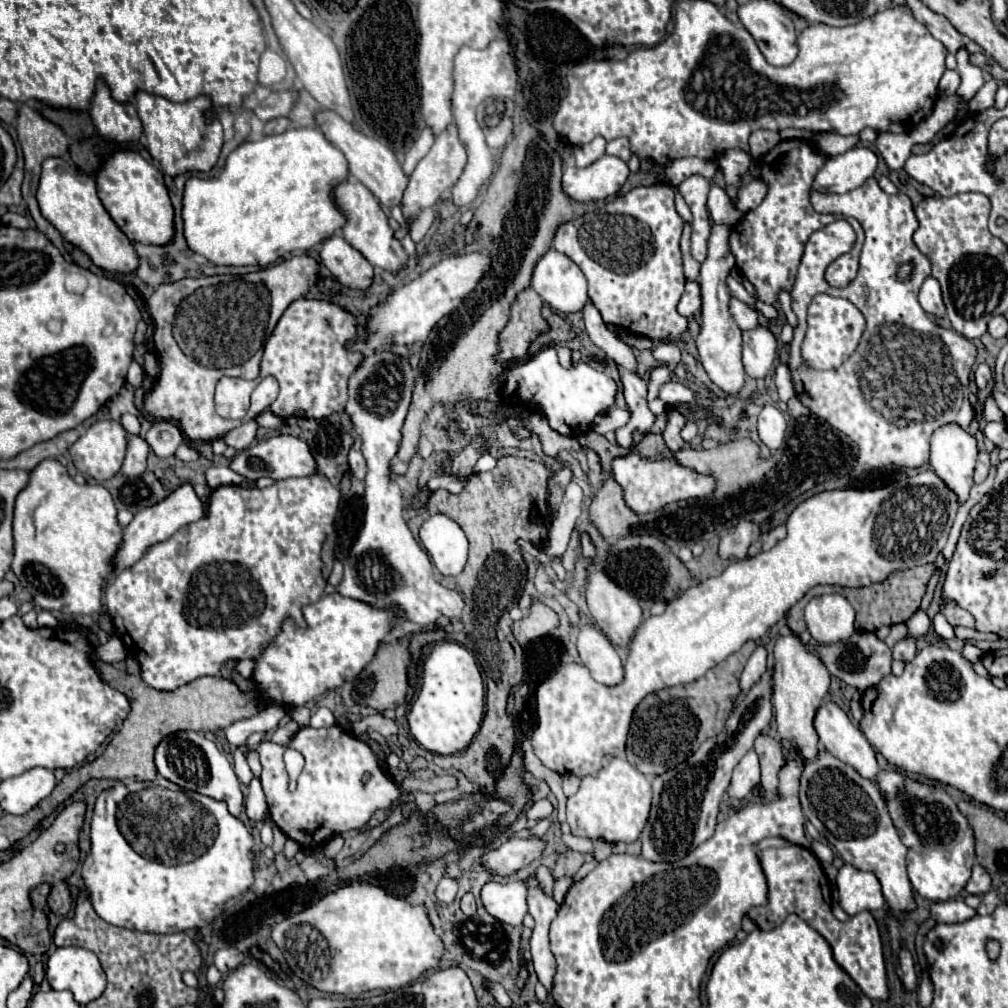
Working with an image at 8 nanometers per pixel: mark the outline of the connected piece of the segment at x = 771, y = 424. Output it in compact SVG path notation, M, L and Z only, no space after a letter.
M764 405L758 415L758 435L760 439L770 447L770 451L776 451L784 439L786 433L786 417L784 413L774 405Z

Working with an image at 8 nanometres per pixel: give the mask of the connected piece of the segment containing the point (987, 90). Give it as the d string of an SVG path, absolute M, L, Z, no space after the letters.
M988 79L986 85L976 93L976 97L970 101L970 113L978 113L978 111L986 111L994 105L994 95L996 95L996 81L994 79Z

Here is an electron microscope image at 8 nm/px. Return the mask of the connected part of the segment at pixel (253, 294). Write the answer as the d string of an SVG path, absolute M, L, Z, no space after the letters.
M296 255L270 269L260 269L256 273L236 277L236 281L234 281L234 275L212 275L212 277L200 275L196 279L182 279L170 285L160 285L146 302L154 325L152 336L154 353L160 365L156 385L152 387L150 393L144 395L146 413L154 419L174 421L188 441L216 441L230 429L248 421L248 419L228 421L216 415L212 387L216 387L216 381L222 375L242 377L242 379L258 377L262 351L264 351L262 347L266 339L272 335L280 315L294 299L304 297L308 289L316 283L316 279L318 279L318 263L308 255Z

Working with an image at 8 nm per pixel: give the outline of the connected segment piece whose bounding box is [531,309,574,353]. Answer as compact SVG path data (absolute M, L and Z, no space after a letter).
M544 309L542 311L542 317L546 319L546 323L548 323L548 331L546 333L542 333L539 337L533 342L531 351L536 353L540 351L543 347L549 346L551 342L564 343L564 341L568 341L568 339L572 339L574 335L572 335L572 331L570 331L570 325L560 317L560 315L556 315L556 313L552 313L550 309Z

